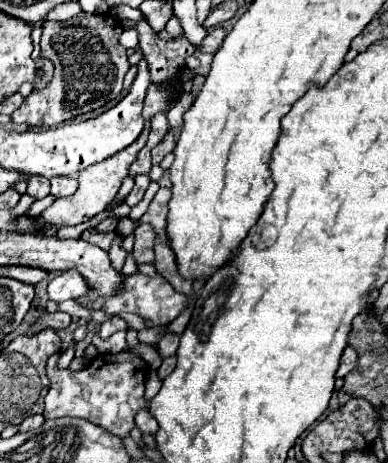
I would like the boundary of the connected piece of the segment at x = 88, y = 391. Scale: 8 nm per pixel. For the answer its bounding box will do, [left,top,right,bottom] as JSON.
[44,328,148,438]

